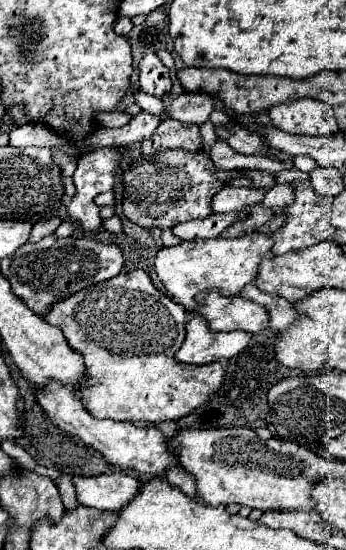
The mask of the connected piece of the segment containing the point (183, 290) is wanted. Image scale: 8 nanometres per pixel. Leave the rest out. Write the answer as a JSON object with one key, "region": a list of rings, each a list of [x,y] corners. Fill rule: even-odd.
{"region":[[[246,234],[240,238],[210,238],[210,240],[188,240],[182,242],[178,246],[170,246],[170,248],[162,248],[156,256],[156,274],[160,278],[160,282],[164,284],[166,292],[170,298],[174,298],[176,304],[182,304],[188,312],[194,312],[200,304],[196,302],[196,294],[210,290],[210,288],[218,288],[222,294],[228,296],[236,296],[244,290],[246,284],[252,284],[256,280],[258,274],[258,266],[264,258],[272,256],[272,240],[264,234]]]}

